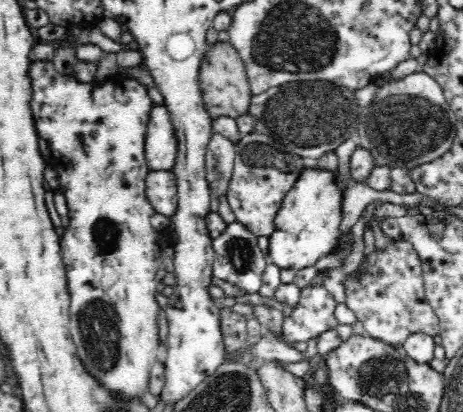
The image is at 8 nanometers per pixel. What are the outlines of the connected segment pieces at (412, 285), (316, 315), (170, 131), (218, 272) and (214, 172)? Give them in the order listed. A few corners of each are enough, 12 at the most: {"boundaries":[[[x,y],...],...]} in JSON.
{"boundaries":[[[406,240],[375,248],[345,303],[365,334],[401,346],[438,317]],[[324,285],[301,290],[282,322],[289,342],[336,329],[338,303]],[[165,106],[149,116],[145,157],[150,170],[173,169],[178,138]],[[237,221],[212,240],[213,276],[258,292],[269,261]],[[214,133],[204,157],[211,197],[227,194],[236,143]]]}

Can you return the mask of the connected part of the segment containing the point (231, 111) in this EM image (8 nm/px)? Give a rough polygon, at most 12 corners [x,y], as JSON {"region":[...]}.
{"region":[[230,41],[209,45],[199,84],[210,117],[248,113],[252,90]]}

